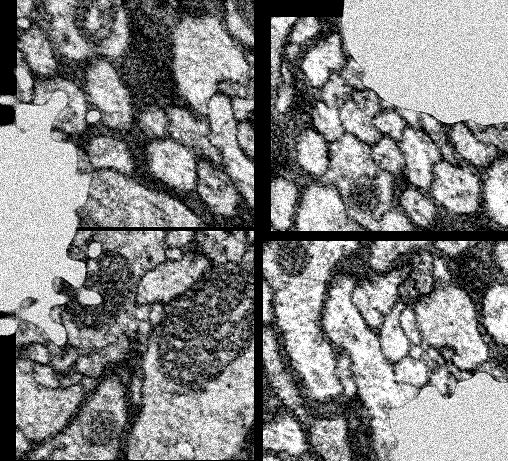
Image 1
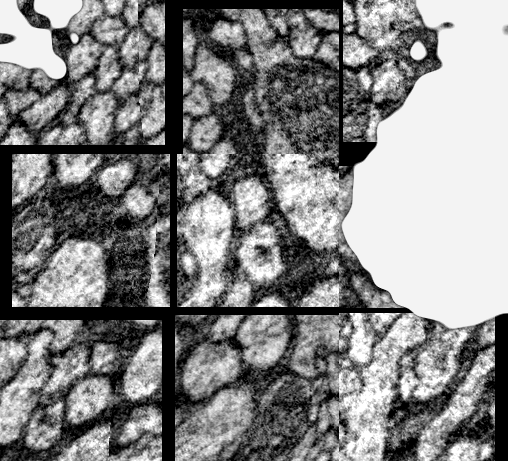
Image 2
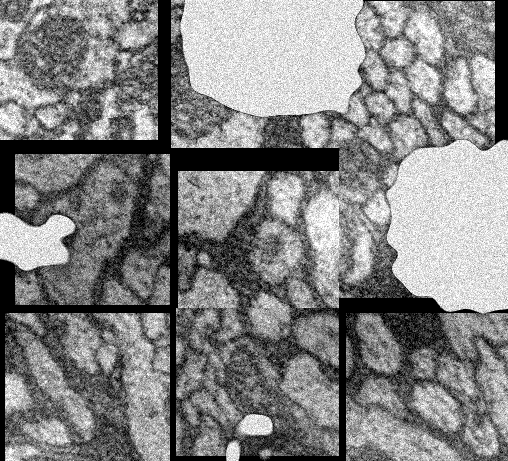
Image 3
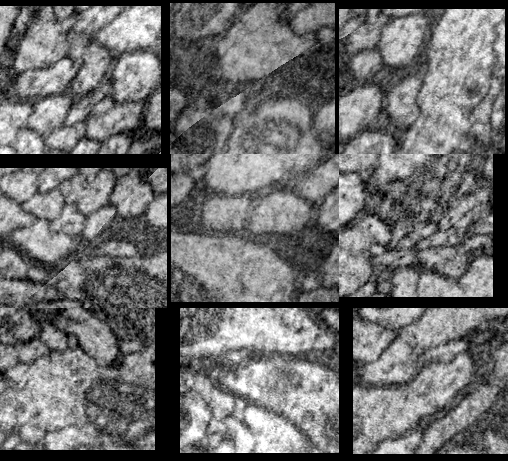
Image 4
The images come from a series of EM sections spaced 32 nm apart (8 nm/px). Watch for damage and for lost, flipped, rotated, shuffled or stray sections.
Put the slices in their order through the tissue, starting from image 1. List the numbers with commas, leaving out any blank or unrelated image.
1, 4, 2, 3

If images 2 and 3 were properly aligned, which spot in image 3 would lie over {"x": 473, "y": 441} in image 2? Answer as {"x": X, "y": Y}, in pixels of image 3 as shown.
{"x": 40, "y": 419}

